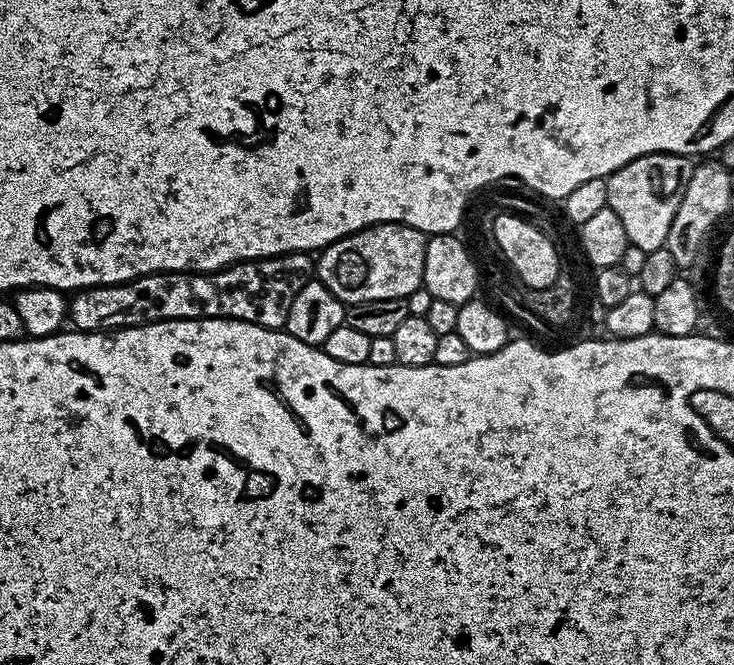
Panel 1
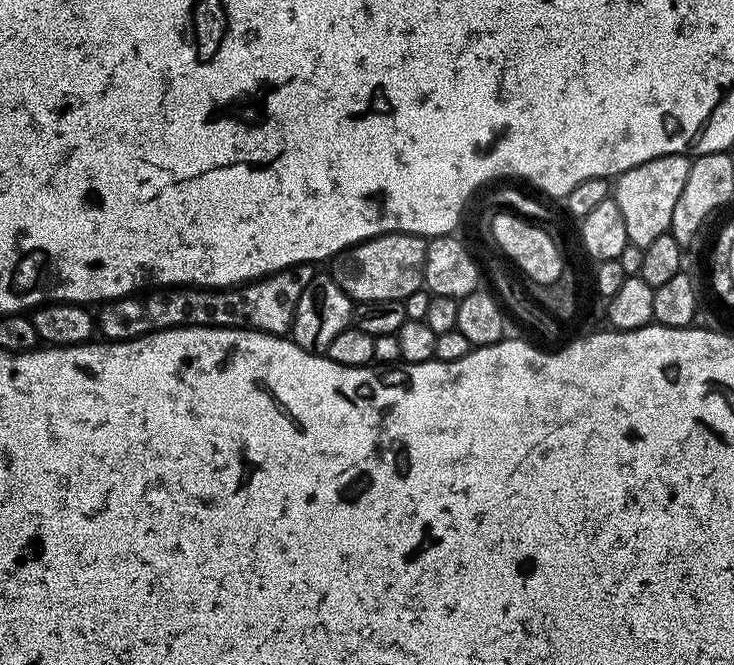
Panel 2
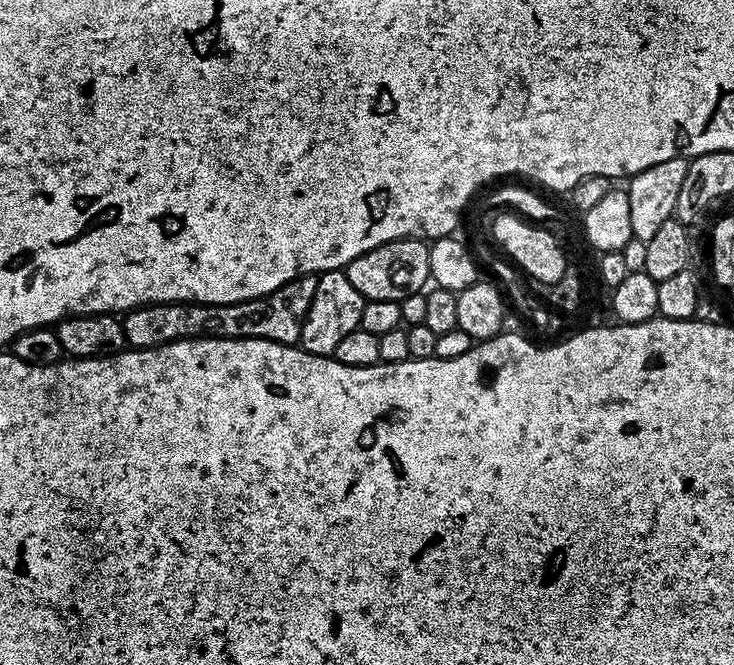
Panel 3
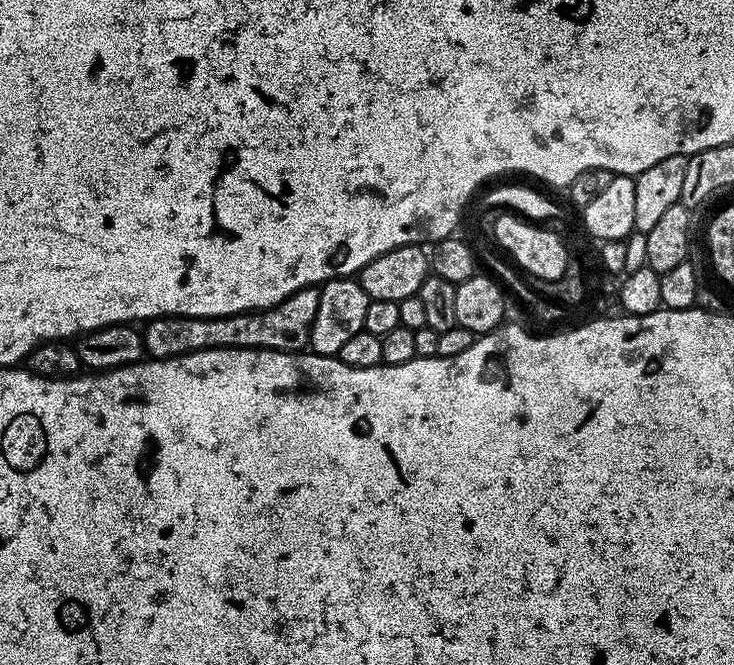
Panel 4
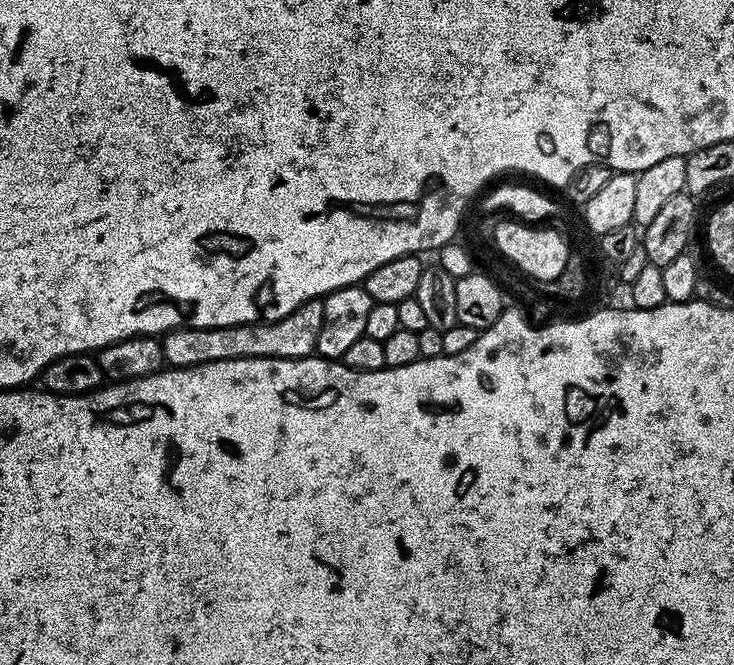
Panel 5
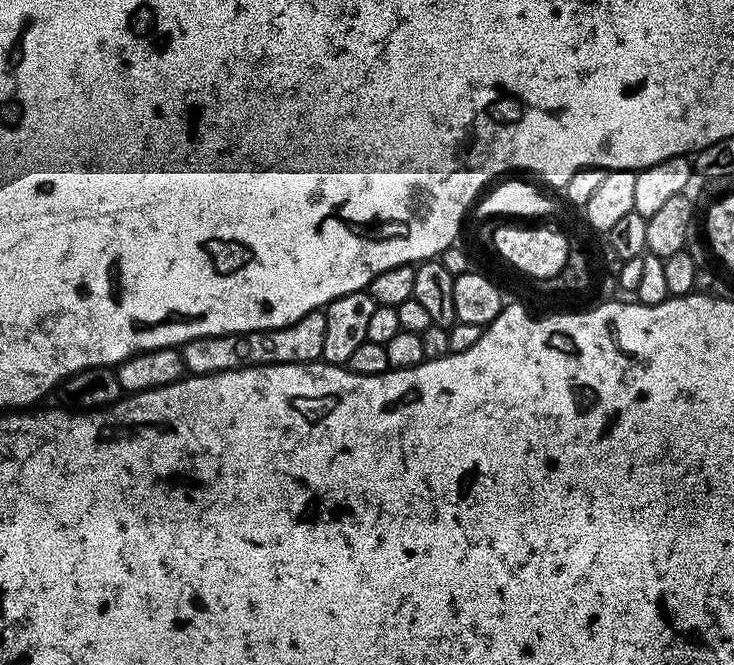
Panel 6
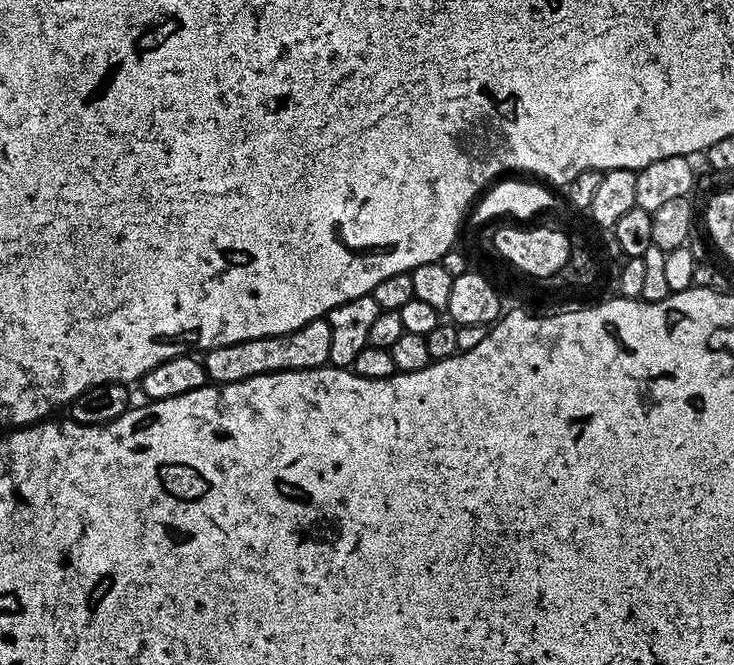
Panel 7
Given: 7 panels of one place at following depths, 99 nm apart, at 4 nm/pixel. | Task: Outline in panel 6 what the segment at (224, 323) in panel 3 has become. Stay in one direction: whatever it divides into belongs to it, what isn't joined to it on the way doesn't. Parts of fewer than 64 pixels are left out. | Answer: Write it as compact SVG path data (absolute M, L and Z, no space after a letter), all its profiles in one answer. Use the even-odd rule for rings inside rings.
M317 310L298 318L298 322L285 328L194 338L182 345L184 366L193 376L205 376L267 364L311 364L321 359L325 339L326 318L323 311Z

